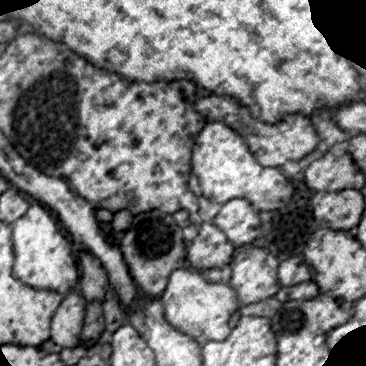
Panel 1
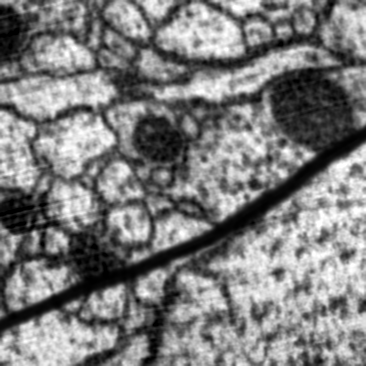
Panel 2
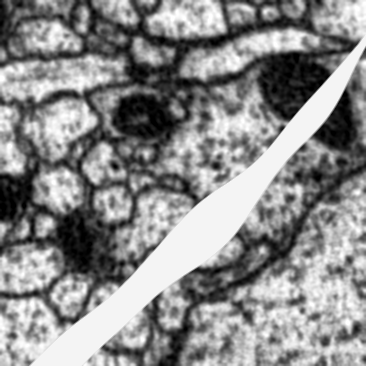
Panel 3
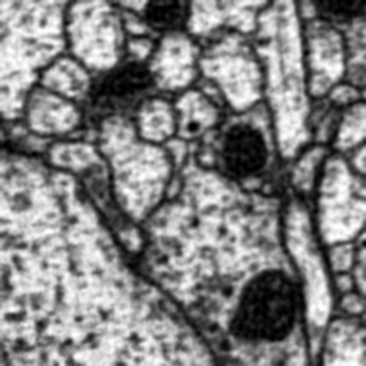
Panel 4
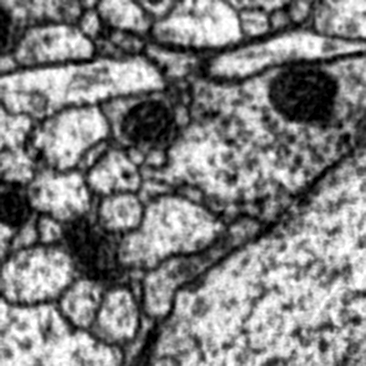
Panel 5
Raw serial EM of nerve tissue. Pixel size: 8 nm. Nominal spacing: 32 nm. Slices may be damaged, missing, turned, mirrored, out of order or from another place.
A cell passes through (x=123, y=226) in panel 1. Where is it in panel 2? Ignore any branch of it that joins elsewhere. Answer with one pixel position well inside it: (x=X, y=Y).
(x=191, y=128)

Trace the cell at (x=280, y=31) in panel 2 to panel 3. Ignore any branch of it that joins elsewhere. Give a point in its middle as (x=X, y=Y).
(x=271, y=14)

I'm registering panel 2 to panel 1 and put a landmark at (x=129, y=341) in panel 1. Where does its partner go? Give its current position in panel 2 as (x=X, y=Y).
(x=79, y=63)

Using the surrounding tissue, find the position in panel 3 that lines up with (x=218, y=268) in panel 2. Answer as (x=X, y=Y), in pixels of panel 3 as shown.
(x=243, y=296)

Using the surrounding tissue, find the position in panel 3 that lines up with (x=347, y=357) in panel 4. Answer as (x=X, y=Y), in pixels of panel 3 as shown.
(x=351, y=13)

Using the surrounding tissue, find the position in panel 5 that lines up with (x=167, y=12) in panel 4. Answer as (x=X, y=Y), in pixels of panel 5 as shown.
(x=12, y=203)

